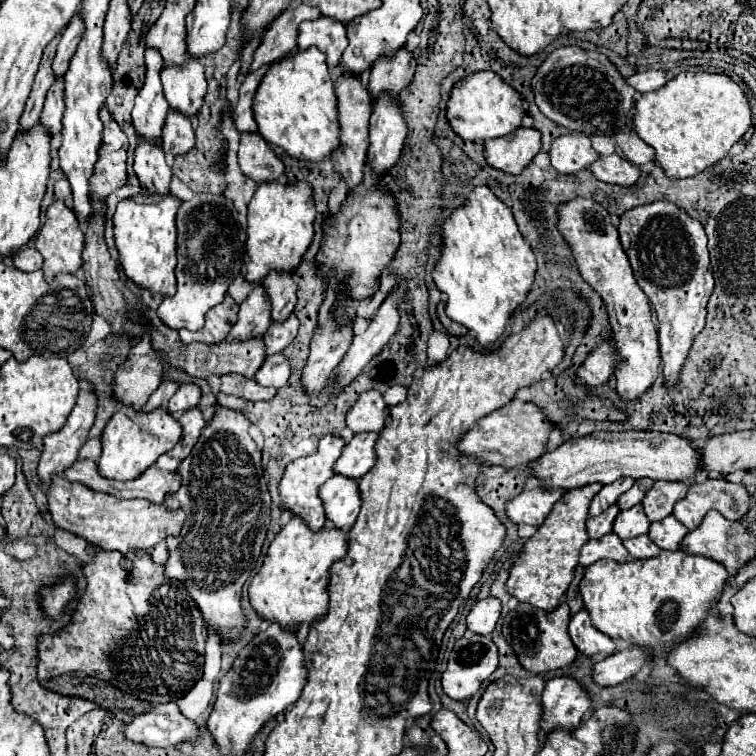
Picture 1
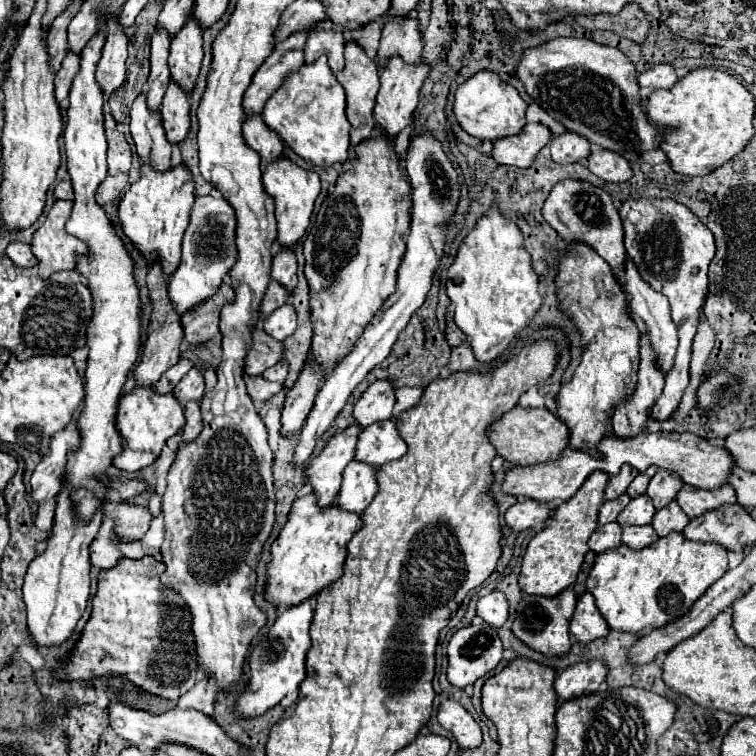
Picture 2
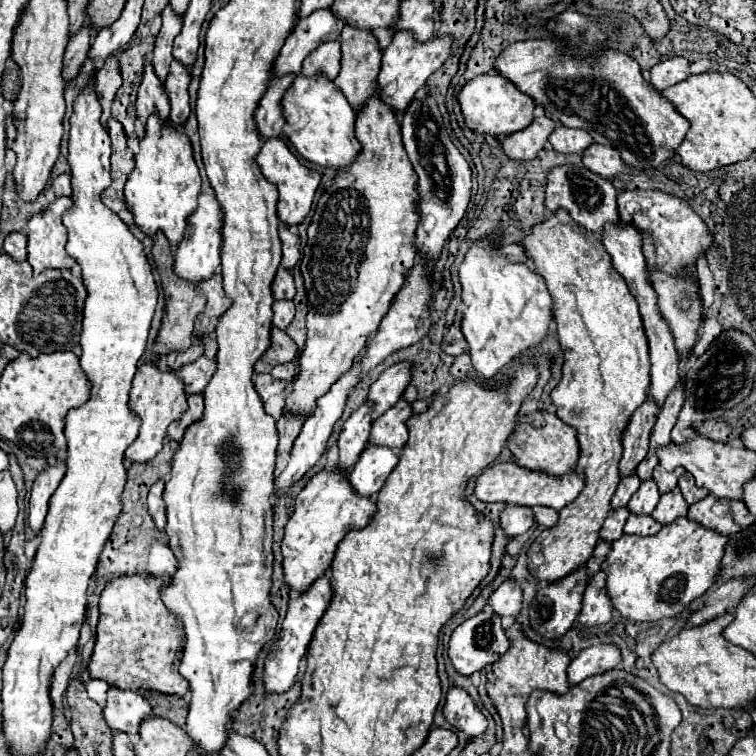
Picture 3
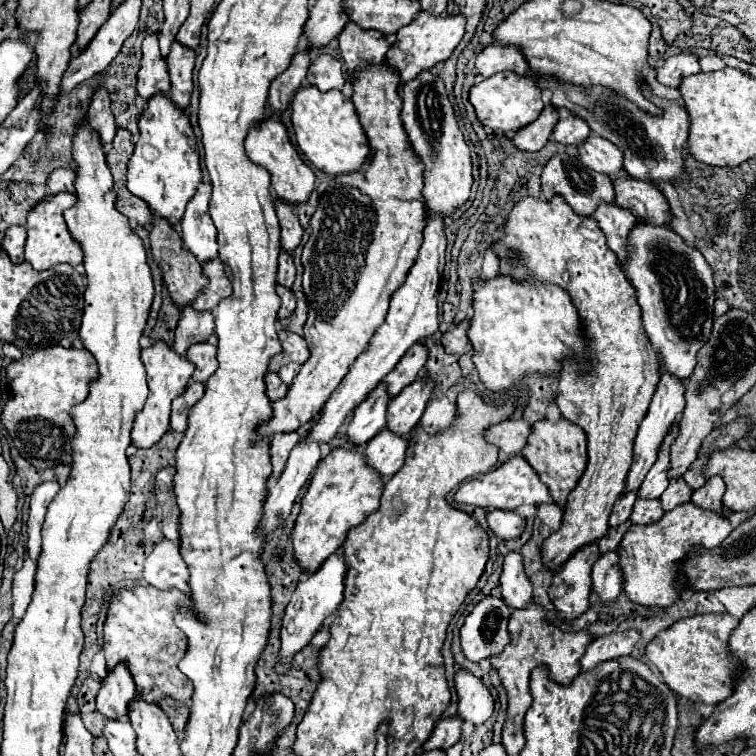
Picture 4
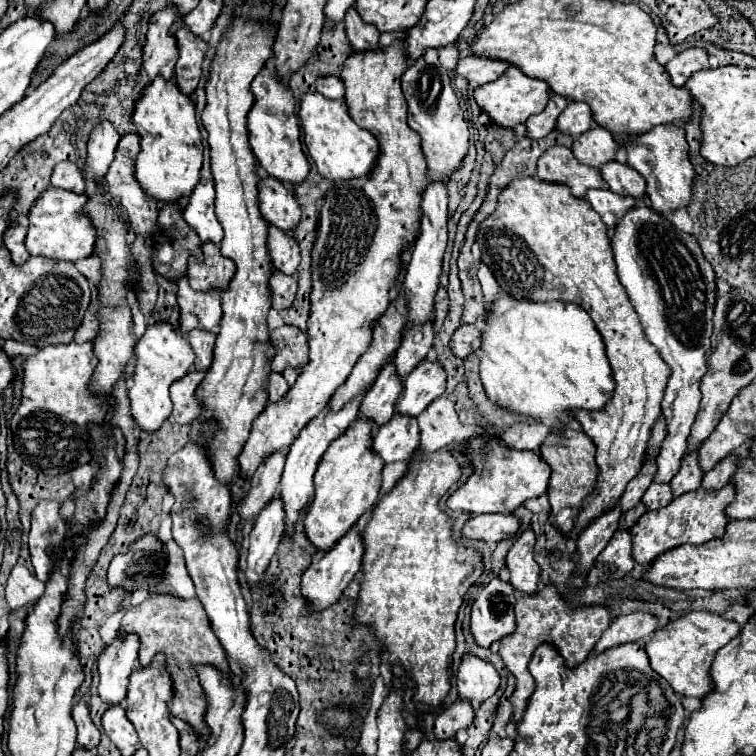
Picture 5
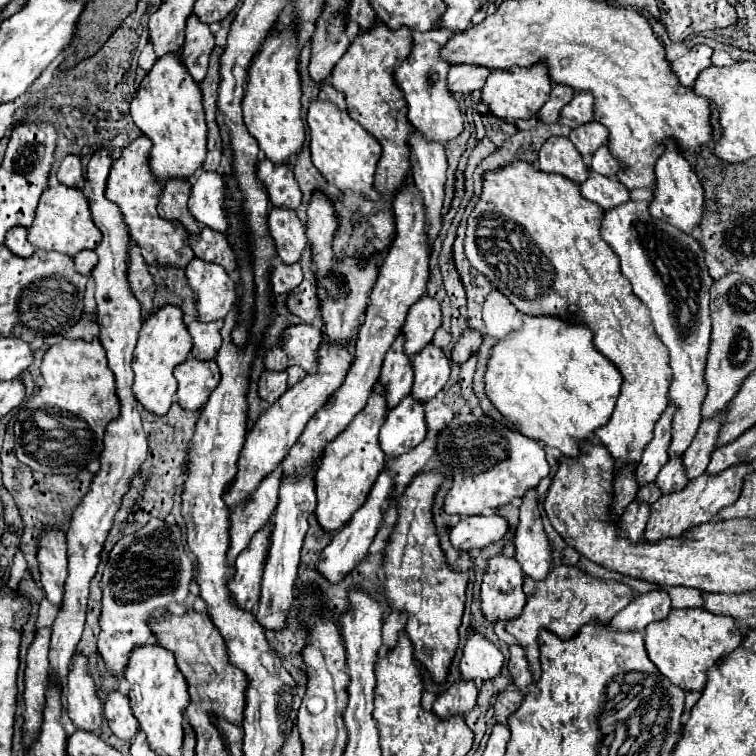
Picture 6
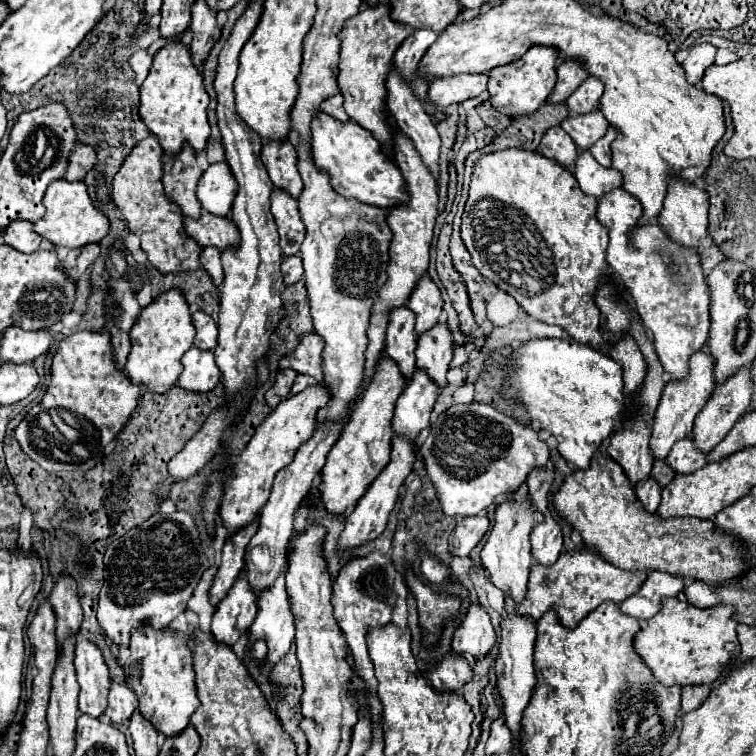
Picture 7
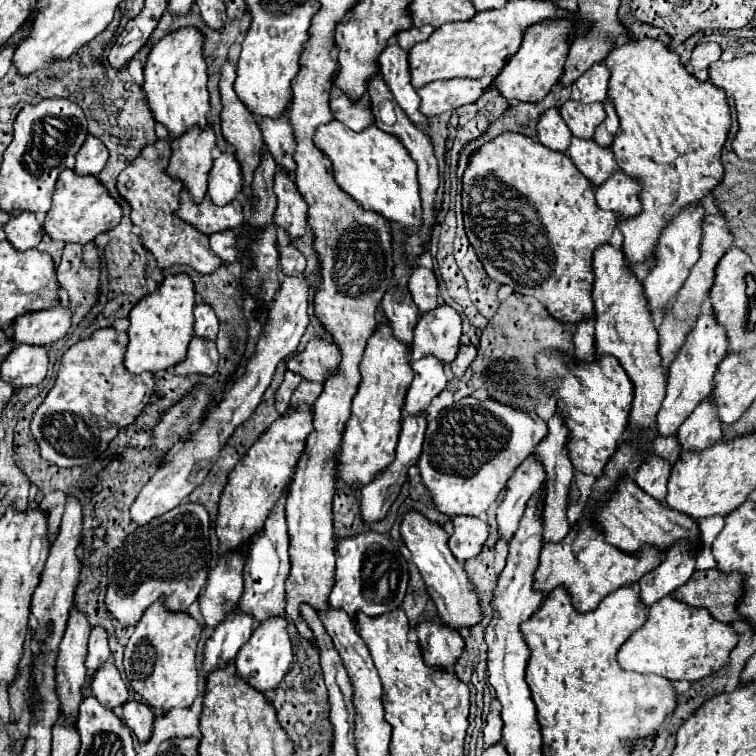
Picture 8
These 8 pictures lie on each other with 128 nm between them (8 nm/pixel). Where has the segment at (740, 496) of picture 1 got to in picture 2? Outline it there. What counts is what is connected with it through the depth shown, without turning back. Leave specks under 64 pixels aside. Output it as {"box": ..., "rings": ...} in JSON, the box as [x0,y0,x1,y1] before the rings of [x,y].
{"box":[676,484,736,520],"rings":[[[684,484],[676,496],[676,502],[682,508],[682,512],[692,520],[724,504],[736,504],[736,492],[730,484],[720,486],[716,490],[700,490],[700,488]]]}

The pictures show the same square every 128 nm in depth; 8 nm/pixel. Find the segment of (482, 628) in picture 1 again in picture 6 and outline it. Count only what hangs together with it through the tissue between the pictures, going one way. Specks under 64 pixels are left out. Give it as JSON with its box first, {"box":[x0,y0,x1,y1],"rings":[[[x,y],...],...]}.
{"box":[514,490,550,580],"rings":[[[536,490],[528,492],[524,496],[524,504],[520,506],[520,524],[516,528],[516,536],[514,536],[514,558],[518,560],[522,574],[532,578],[532,580],[544,580],[550,572],[550,548],[546,548],[546,534],[542,532],[542,520],[540,520],[540,512],[536,510]]]}

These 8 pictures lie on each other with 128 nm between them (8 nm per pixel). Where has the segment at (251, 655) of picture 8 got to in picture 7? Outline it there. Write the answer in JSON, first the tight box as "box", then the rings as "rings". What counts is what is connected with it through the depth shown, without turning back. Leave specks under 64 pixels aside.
{"box":[250,568,294,668],"rings":[[[286,568],[274,580],[274,584],[258,596],[258,614],[254,624],[250,626],[250,640],[266,640],[268,656],[266,668],[274,668],[274,664],[286,656],[290,644],[294,642],[294,616],[290,612],[290,598],[284,586]]]}

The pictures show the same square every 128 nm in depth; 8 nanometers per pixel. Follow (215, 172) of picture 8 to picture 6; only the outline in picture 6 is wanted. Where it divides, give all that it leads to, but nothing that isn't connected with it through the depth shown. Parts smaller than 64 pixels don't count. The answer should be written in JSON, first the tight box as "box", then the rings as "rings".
{"box":[188,172,228,232],"rings":[[[202,172],[194,180],[188,200],[188,210],[192,218],[216,232],[226,232],[228,228],[224,210],[224,190],[226,182],[218,172]]]}

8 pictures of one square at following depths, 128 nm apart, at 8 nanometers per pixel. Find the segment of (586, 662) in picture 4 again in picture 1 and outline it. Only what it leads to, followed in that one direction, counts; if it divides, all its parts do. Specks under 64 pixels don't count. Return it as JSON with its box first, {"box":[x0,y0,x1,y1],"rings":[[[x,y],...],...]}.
{"box":[540,678,592,740],"rings":[[[552,678],[542,692],[542,716],[540,716],[540,740],[556,728],[574,730],[580,726],[582,716],[592,708],[586,690],[572,678]]]}

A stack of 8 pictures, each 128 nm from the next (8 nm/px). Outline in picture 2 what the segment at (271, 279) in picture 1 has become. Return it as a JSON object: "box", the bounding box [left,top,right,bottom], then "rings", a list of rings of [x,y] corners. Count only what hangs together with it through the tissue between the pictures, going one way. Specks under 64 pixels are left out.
{"box":[270,248,296,292],"rings":[[[280,248],[272,260],[270,276],[272,276],[272,280],[278,280],[288,292],[292,292],[296,286],[296,256],[294,256],[294,252],[282,252],[282,248]]]}

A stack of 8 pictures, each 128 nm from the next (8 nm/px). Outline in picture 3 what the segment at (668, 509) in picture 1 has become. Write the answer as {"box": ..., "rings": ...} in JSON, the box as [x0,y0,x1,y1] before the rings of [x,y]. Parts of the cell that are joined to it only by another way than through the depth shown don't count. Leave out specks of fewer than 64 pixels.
{"box":[654,466,686,494],"rings":[[[656,466],[656,468],[654,468],[654,482],[656,482],[660,494],[670,492],[670,490],[676,486],[678,478],[680,478],[684,472],[686,472],[684,468],[676,468],[676,470],[672,470],[672,472],[666,472],[662,466]]]}

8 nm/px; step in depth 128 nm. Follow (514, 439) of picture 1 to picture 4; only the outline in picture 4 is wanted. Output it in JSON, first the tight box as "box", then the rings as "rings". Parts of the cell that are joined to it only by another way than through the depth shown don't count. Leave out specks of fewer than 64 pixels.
{"box":[522,418,588,508],"rings":[[[546,418],[538,420],[532,424],[532,432],[530,432],[528,442],[522,450],[522,456],[536,470],[536,474],[544,480],[544,484],[548,486],[556,504],[560,508],[564,508],[566,496],[574,490],[574,486],[578,484],[578,478],[582,476],[582,472],[586,468],[586,460],[588,460],[588,456],[586,456],[586,434],[582,428],[568,422],[566,418],[560,418],[558,422],[550,422]]]}

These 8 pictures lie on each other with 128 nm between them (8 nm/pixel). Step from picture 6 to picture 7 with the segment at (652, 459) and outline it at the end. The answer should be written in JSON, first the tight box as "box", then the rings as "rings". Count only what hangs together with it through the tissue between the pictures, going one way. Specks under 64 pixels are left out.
{"box":[650,350,714,460],"rings":[[[706,350],[696,352],[696,356],[690,358],[690,374],[682,382],[668,382],[660,404],[654,412],[654,424],[652,424],[652,436],[650,436],[650,452],[654,460],[664,460],[674,446],[674,442],[686,438],[692,432],[696,414],[704,408],[704,404],[710,400],[710,394],[714,390],[714,366],[710,360],[710,354]]]}

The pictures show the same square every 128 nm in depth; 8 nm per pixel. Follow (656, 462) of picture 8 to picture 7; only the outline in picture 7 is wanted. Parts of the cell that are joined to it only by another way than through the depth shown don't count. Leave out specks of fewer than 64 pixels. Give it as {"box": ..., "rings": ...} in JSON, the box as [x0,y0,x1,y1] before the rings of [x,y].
{"box":[636,478,662,512],"rings":[[[646,478],[642,484],[638,484],[636,498],[640,500],[640,504],[646,512],[656,512],[658,504],[660,504],[660,492],[662,492],[662,488],[658,486],[658,482],[652,478]]]}

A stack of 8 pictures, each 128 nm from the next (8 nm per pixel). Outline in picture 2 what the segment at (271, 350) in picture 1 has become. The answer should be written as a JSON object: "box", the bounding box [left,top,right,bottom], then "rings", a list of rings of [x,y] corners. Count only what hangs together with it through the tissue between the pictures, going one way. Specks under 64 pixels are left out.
{"box":[262,304,296,342],"rings":[[[284,304],[278,310],[274,310],[268,318],[264,318],[262,328],[266,334],[270,334],[274,340],[284,342],[288,336],[294,334],[296,330],[296,312],[292,304]]]}

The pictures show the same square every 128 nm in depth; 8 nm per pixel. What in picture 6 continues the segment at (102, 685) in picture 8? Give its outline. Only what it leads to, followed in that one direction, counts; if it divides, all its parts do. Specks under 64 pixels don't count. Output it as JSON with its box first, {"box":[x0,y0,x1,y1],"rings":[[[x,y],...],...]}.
{"box":[104,690,138,740],"rings":[[[118,690],[112,692],[104,704],[104,716],[108,720],[108,726],[112,734],[120,740],[132,740],[138,732],[138,722],[134,722],[130,700],[120,694]]]}

